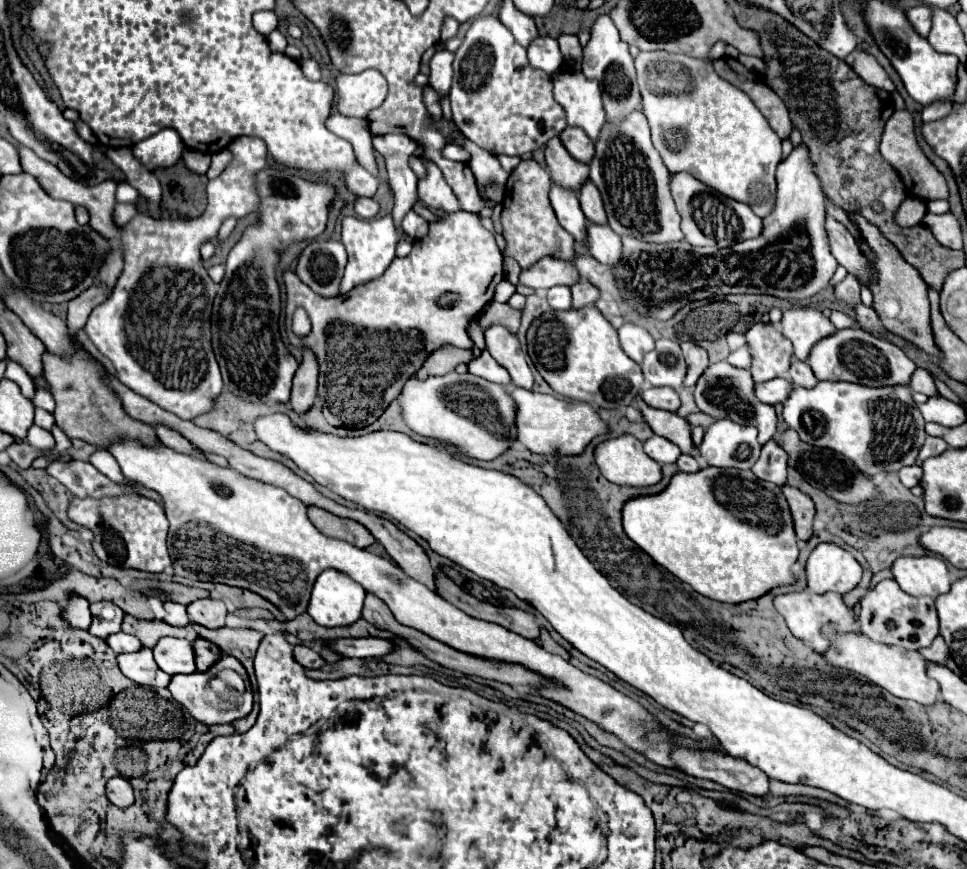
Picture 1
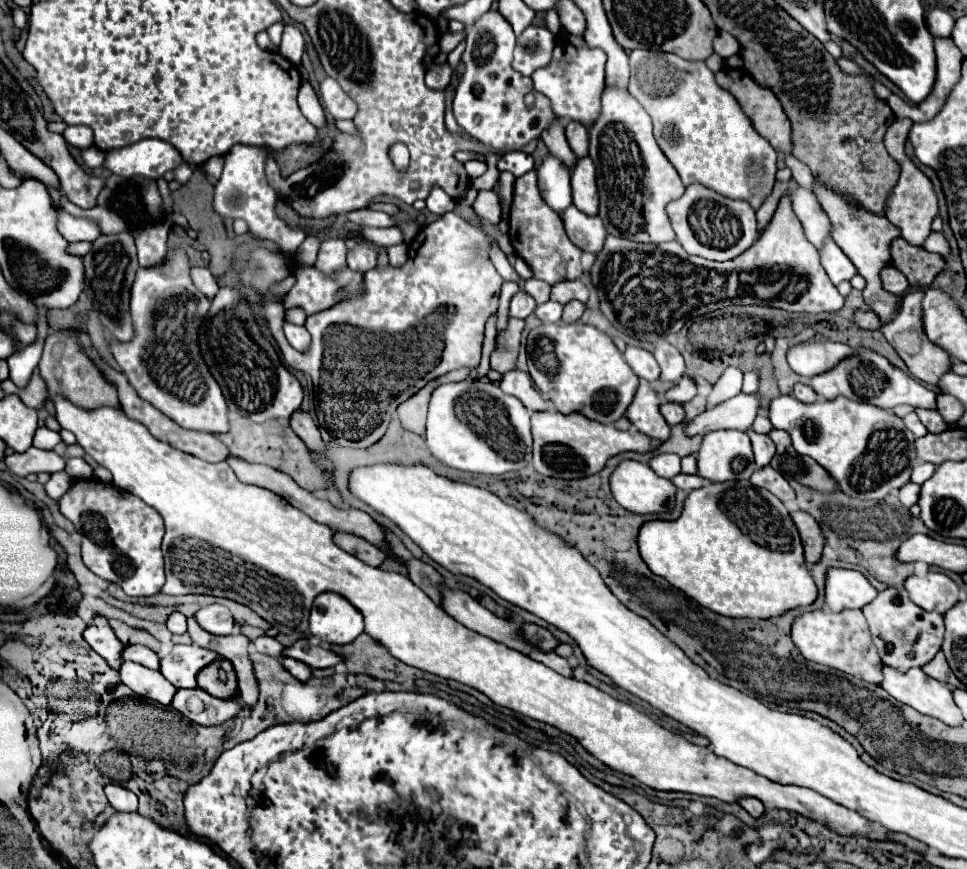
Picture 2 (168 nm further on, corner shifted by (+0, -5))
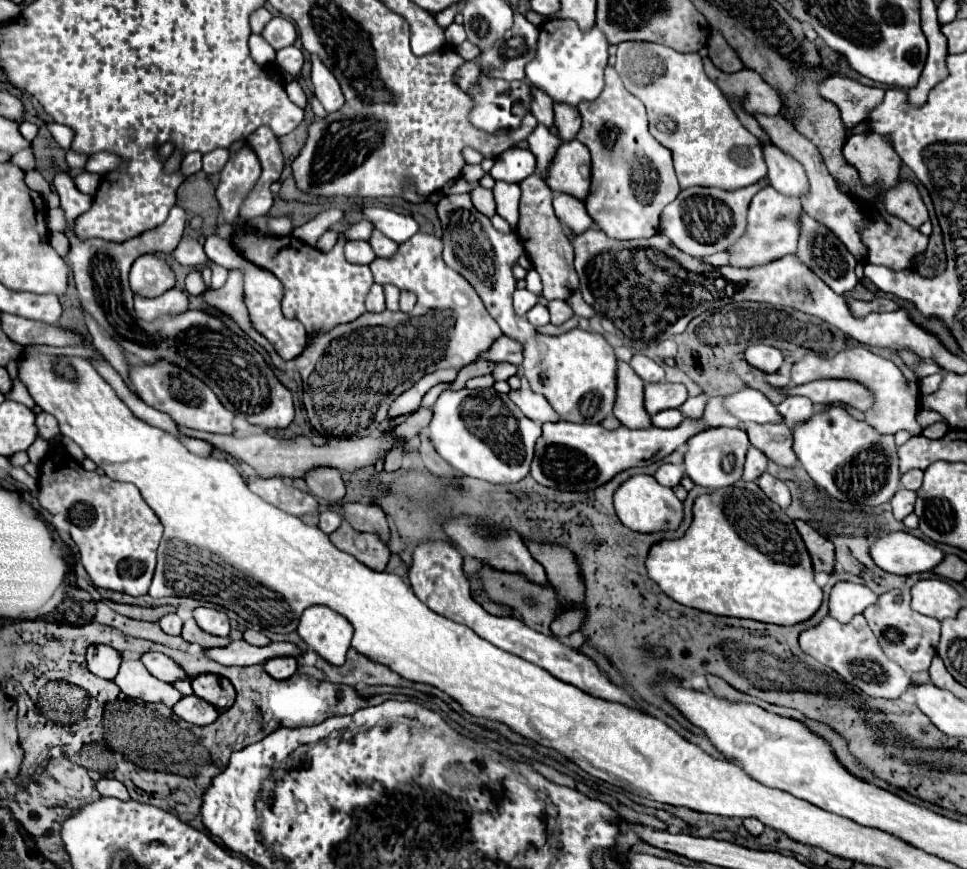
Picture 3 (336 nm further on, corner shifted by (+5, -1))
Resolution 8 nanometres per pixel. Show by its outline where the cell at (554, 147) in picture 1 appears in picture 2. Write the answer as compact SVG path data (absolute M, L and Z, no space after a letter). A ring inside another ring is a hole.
M560 123L552 125L550 131L544 131L544 133L542 133L542 141L546 143L550 155L556 157L556 159L560 159L568 169L572 169L572 167L576 165L578 159L576 159L576 155L572 153L572 149L568 147L566 137L564 137L564 127L562 127Z

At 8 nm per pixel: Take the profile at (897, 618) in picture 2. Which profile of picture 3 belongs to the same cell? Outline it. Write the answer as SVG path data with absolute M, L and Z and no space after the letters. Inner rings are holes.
M893 589L889 593L883 593L883 597L879 597L877 605L873 605L871 609L865 609L863 615L865 615L871 631L879 639L879 645L883 647L887 657L891 657L895 663L899 663L909 673L915 673L915 671L929 669L931 659L937 653L941 625L939 625L939 621L935 621L931 617L923 617L921 613L915 613L909 607L909 601L911 601L909 593Z

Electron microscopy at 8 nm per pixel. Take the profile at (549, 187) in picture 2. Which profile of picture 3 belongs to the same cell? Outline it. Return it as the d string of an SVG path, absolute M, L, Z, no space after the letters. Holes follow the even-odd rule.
M537 125L529 133L527 143L529 143L529 151L537 159L537 169L541 171L541 175L545 175L545 171L547 171L547 167L551 163L551 157L555 153L555 147L561 145L561 139L557 135L553 135L545 125Z

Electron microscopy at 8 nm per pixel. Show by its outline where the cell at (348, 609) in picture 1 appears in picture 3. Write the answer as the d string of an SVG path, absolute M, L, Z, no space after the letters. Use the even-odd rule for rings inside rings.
M313 605L301 615L297 633L309 645L309 649L313 649L327 663L345 663L353 629L343 617L339 617L339 613L331 611L329 607Z

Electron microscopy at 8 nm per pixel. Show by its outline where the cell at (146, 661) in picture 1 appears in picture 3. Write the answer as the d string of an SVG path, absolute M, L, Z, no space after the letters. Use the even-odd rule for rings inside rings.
M123 659L119 675L113 681L127 697L145 703L165 703L173 707L183 697L173 685L155 679L139 659Z

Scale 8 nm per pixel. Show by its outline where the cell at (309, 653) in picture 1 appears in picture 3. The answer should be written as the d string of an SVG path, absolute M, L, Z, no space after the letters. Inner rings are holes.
M275 657L275 659L269 659L267 663L263 663L263 669L277 681L281 679L287 679L291 675L295 675L297 671L297 661L295 657Z

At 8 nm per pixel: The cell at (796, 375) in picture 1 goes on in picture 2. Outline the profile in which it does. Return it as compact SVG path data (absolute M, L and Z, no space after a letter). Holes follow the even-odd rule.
M796 383L794 385L794 397L798 401L804 401L804 403L810 403L810 401L818 401L818 395L812 391L812 387L804 385L804 383Z

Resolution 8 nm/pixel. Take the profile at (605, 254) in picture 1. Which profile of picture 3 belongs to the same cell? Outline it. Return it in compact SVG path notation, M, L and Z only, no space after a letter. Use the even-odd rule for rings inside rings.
M555 193L553 207L559 221L567 225L573 233L583 233L583 229L589 229L593 223L585 211L583 201L579 201L577 197L569 197L567 193Z

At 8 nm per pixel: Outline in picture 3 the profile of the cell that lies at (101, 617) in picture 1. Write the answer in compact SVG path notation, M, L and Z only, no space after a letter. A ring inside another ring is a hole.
M91 645L87 649L87 669L93 675L111 681L111 679L115 679L119 665L121 665L119 651L113 651L107 645Z

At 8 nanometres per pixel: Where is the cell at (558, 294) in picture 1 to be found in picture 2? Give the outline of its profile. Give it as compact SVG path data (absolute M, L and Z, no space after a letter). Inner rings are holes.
M546 301L542 305L536 307L536 317L544 323L558 323L562 319L562 309L564 305L562 303L556 303L556 301Z

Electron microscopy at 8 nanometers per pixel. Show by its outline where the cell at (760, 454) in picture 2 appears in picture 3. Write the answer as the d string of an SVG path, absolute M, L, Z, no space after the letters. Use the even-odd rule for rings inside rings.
M751 447L747 451L747 461L745 461L745 473L743 473L743 481L757 481L767 467L767 457L765 453L759 453L759 449Z

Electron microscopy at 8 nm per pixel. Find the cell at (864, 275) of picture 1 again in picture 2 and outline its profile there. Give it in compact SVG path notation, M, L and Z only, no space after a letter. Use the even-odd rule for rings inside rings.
M794 179L790 181L788 187L794 191L792 193L794 211L806 229L808 241L812 241L812 245L816 245L816 249L822 249L824 241L828 237L832 237L832 223L830 223L828 215L820 207L816 195L808 193L806 189L800 189Z

